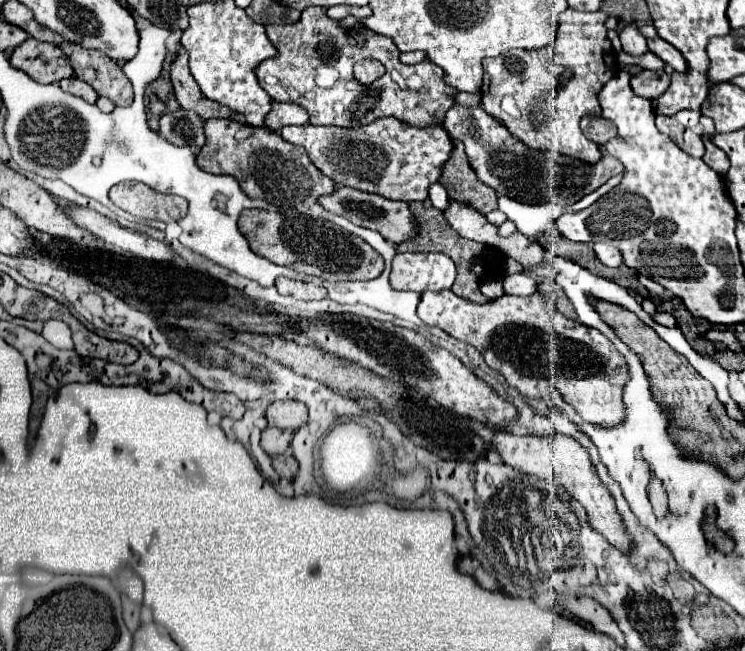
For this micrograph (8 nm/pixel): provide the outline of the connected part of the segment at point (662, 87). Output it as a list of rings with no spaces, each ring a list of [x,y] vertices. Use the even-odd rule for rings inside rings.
[[[644,71],[644,73],[636,75],[636,77],[632,77],[630,85],[632,85],[636,95],[656,99],[668,89],[670,77],[664,71]]]

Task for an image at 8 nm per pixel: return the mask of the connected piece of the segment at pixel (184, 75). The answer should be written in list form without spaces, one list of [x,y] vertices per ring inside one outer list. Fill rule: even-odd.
[[[182,51],[170,65],[170,81],[174,87],[176,101],[180,107],[194,111],[202,119],[210,117],[230,117],[230,111],[222,107],[218,101],[210,101],[202,95],[198,83],[194,81],[190,69],[188,69],[188,55]]]

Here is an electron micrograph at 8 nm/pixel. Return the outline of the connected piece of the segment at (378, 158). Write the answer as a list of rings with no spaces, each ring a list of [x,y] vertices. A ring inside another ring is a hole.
[[[380,117],[374,123],[366,127],[356,129],[344,129],[344,127],[314,127],[314,125],[302,125],[302,127],[284,127],[280,135],[296,145],[302,145],[310,157],[310,161],[326,175],[336,181],[336,185],[354,187],[366,193],[378,193],[386,199],[394,201],[424,201],[428,197],[428,185],[436,183],[440,177],[440,169],[450,157],[452,151],[452,139],[440,125],[432,127],[408,127],[400,123],[394,117]]]

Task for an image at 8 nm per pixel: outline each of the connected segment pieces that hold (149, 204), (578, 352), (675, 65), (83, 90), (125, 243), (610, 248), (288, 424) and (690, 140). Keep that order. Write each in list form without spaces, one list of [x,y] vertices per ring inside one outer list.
[[[120,183],[110,189],[116,207],[142,219],[158,219],[164,223],[180,221],[186,215],[188,201],[178,195],[164,195],[144,183]]]
[[[444,289],[440,293],[436,291],[424,291],[420,295],[418,303],[418,317],[428,327],[438,327],[452,335],[454,339],[460,339],[472,347],[476,347],[486,365],[508,381],[510,387],[518,389],[528,399],[542,399],[546,387],[556,387],[562,395],[562,399],[576,409],[576,413],[590,423],[612,427],[622,421],[622,385],[628,381],[628,369],[624,377],[624,359],[622,355],[612,347],[612,343],[598,333],[596,329],[584,327],[578,321],[566,319],[560,315],[554,307],[550,307],[548,297],[540,297],[538,293],[528,297],[516,297],[516,295],[502,295],[498,299],[492,299],[484,305],[476,305],[472,301],[466,301],[458,295],[454,295],[450,289]]]
[[[650,39],[650,41],[648,41],[648,47],[650,47],[650,51],[656,53],[664,63],[668,63],[674,71],[678,71],[678,73],[686,73],[686,71],[688,71],[686,59],[682,57],[682,53],[680,53],[674,45],[666,43],[664,39]]]
[[[76,77],[62,79],[62,81],[60,81],[60,89],[66,91],[66,93],[70,93],[70,95],[82,97],[82,99],[88,101],[88,103],[96,103],[96,99],[98,99],[98,93],[96,93],[88,83],[84,83],[84,81],[76,79]]]
[[[74,203],[64,205],[64,213],[68,213],[80,229],[92,233],[98,241],[114,247],[120,253],[132,253],[142,259],[154,259],[154,261],[168,261],[172,257],[170,247],[164,243],[148,237],[146,233],[122,227],[118,221],[112,221],[92,209],[78,207]]]
[[[596,243],[594,251],[596,251],[596,257],[600,259],[600,263],[604,263],[606,267],[620,267],[622,265],[622,255],[614,245]]]
[[[274,401],[266,409],[266,419],[270,425],[280,429],[300,429],[308,421],[308,407],[302,401]]]
[[[684,137],[684,143],[680,143],[680,149],[692,157],[704,157],[706,149],[702,143],[702,137]]]

